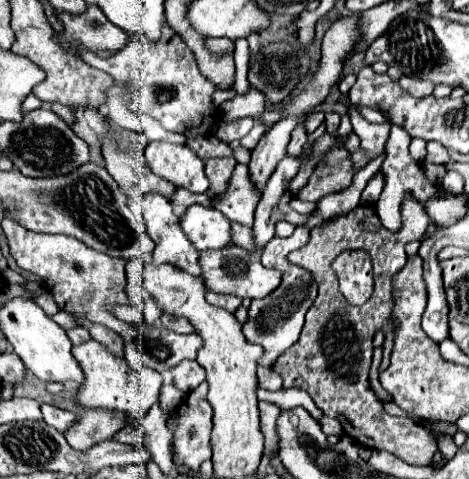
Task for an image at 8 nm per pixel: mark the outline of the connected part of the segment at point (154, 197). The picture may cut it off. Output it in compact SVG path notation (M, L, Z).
M148 194L144 200L142 200L142 212L144 212L144 218L146 218L146 226L148 226L148 234L150 238L154 240L156 248L152 252L152 260L154 264L172 264L184 272L190 272L192 276L202 276L200 272L200 264L198 264L198 256L200 252L194 248L194 244L190 244L188 236L184 236L182 228L180 228L180 222L178 222L178 216L172 212L172 204L160 196L160 194Z

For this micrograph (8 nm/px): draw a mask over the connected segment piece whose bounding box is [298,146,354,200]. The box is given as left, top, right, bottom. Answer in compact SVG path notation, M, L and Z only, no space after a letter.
M340 146L332 148L328 156L324 156L324 164L316 166L316 172L310 176L308 184L300 190L300 200L320 200L328 192L338 192L348 188L354 178L350 152Z

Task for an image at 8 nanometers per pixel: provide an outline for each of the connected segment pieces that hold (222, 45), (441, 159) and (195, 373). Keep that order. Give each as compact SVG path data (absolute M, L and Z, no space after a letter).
M206 38L206 42L208 42L208 48L212 50L212 52L220 52L220 54L224 54L224 52L232 52L234 50L234 44L230 42L230 40L218 40L218 38Z
M435 141L428 142L426 149L427 149L427 155L425 158L426 162L442 164L446 166L450 163L448 150L440 146L439 143Z
M196 360L180 362L176 368L172 368L172 376L174 376L174 384L184 392L194 390L198 384L206 380L204 368Z

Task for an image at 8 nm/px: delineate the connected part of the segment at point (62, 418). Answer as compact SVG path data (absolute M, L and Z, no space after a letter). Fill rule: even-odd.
M42 404L42 414L44 414L44 420L62 434L78 420L76 412L66 412L66 410L60 410L50 404Z

